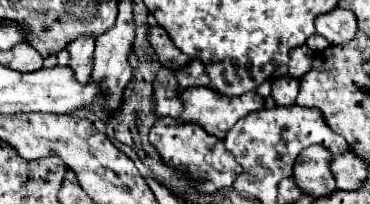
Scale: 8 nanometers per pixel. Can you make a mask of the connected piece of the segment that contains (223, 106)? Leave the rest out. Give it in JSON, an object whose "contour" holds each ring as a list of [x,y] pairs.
{"contour":[[[186,88],[182,92],[182,116],[178,118],[180,124],[198,124],[202,126],[208,134],[224,140],[226,138],[226,132],[246,114],[254,112],[254,110],[260,110],[264,108],[264,100],[256,94],[256,92],[246,92],[238,98],[226,98],[226,96],[218,96],[218,92],[214,92],[212,88]]]}

